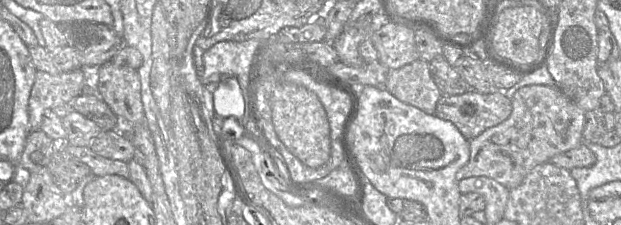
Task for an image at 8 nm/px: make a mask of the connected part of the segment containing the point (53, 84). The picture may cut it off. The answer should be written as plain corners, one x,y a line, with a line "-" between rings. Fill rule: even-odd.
78,69
51,75
37,71
29,98
29,131
40,130
44,112
47,109
71,104
86,91
87,81
96,76
96,69

